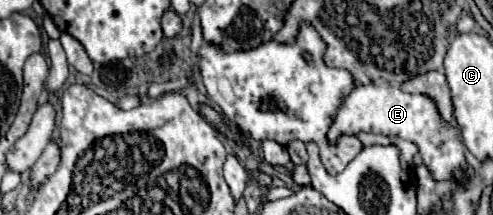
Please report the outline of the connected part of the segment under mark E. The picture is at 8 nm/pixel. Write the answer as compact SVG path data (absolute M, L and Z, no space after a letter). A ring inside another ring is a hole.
M388 82L358 86L348 96L344 96L336 120L328 132L328 140L334 142L340 134L356 134L360 130L382 136L398 136L414 142L424 156L424 164L436 180L452 178L456 170L466 168L464 148L458 140L458 130L454 126L446 126L440 120L436 104L428 96L406 94L398 86L390 86Z

